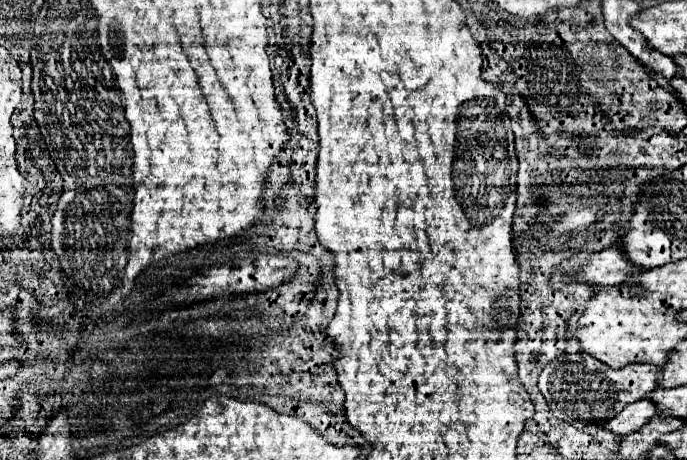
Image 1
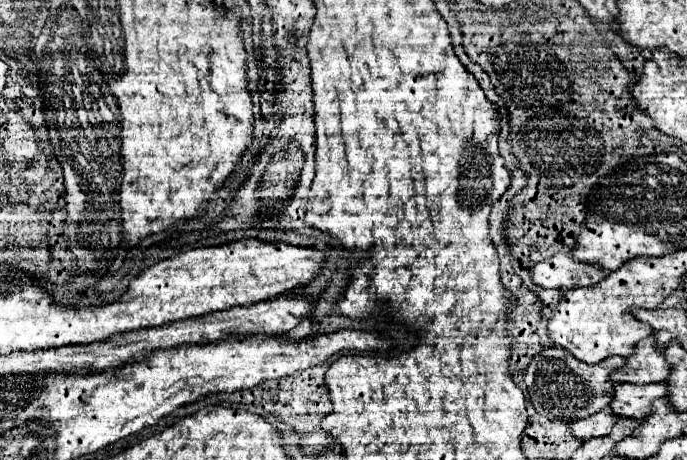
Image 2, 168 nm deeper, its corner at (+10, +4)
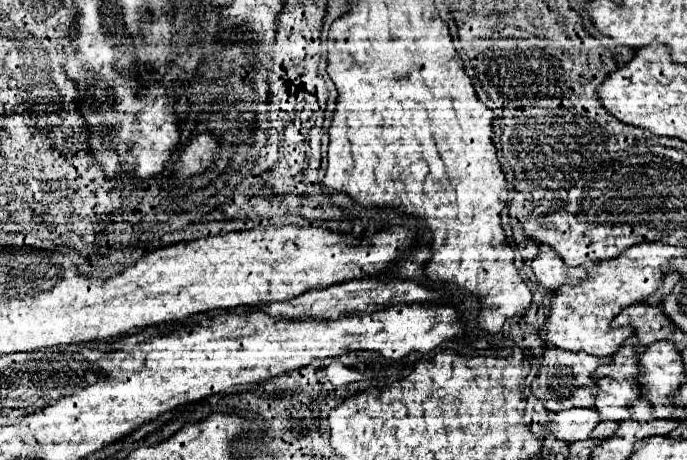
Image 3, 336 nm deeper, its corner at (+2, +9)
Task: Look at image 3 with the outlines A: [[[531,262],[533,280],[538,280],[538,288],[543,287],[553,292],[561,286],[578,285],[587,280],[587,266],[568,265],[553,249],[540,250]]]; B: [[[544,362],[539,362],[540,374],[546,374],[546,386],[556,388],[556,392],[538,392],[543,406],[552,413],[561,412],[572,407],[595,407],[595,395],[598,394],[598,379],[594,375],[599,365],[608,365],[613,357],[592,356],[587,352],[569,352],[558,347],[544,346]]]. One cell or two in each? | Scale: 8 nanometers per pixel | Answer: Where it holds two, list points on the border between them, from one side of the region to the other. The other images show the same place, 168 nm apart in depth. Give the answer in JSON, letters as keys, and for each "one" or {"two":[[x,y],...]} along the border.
{"A":"one","B":"one"}

